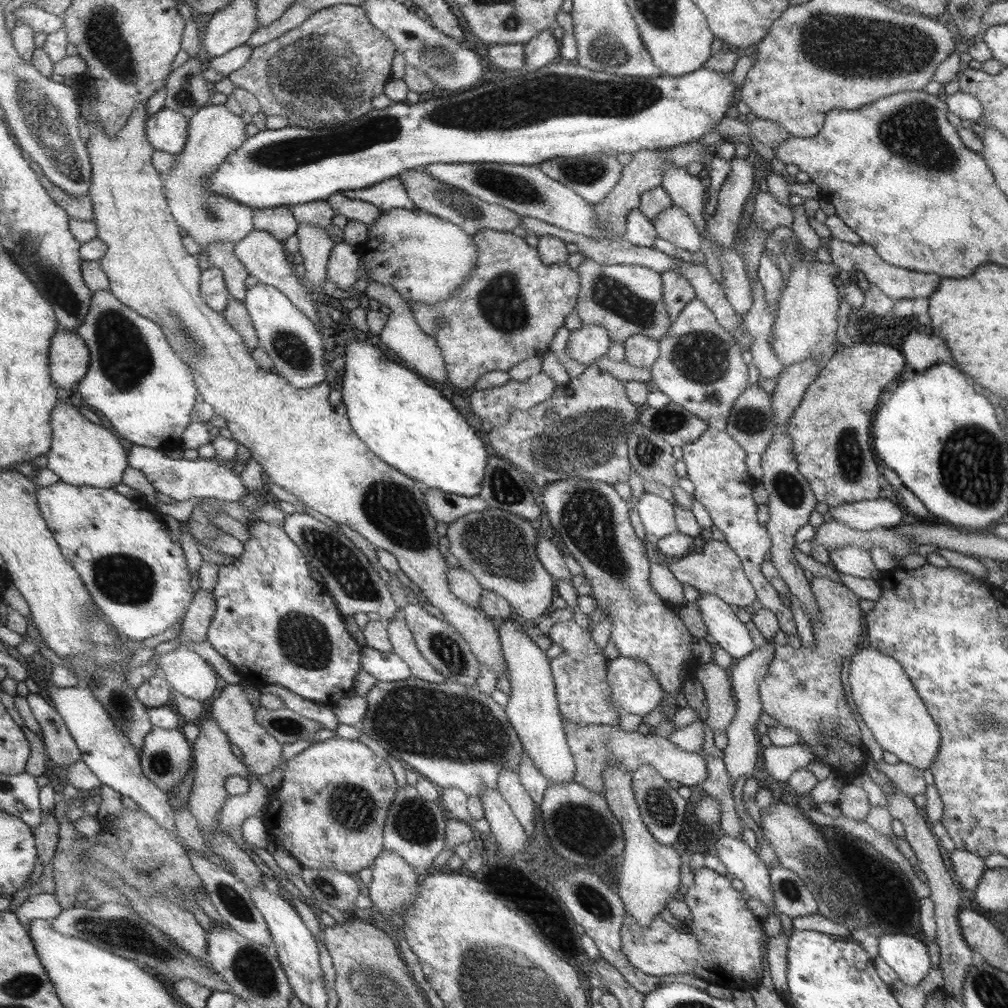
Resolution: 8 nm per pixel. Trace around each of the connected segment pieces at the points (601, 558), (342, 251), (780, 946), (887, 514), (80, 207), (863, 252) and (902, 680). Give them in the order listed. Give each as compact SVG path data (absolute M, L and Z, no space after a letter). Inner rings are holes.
M569 479L548 482L544 492L546 514L555 530L560 534L570 555L580 564L585 578L592 588L591 597L597 606L604 608L606 616L612 620L609 640L618 648L619 656L630 656L652 668L664 692L676 696L684 684L684 666L688 666L692 656L692 636L680 618L666 608L660 595L650 583L650 564L646 558L646 548L636 534L628 518L628 504L622 500L612 486L596 480Z
M346 241L335 243L331 258L327 262L327 278L340 290L354 292L352 286L359 279L358 268L360 268L358 247Z
M784 930L775 937L769 938L767 953L767 972L775 987L775 992L784 998L790 1000L788 991L788 962L787 945L789 939L786 938Z
M887 499L861 501L840 507L830 507L831 520L859 531L871 531L876 527L894 527L903 523L901 507Z
M46 174L41 176L41 180L42 184L48 188L48 192L55 197L55 201L61 207L67 209L72 217L80 218L80 220L97 220L95 202L92 200L91 195L76 197L52 182Z
M830 237L827 241L829 257L832 262L844 277L849 275L854 270L860 270L864 273L869 283L878 285L880 291L886 296L894 299L919 299L928 298L934 295L938 290L938 284L942 282L942 278L932 273L916 272L912 269L898 268L896 265L888 264L876 251L872 245L861 242L860 244L848 244L843 240Z
M868 645L852 657L848 670L854 708L872 731L876 742L883 750L896 754L900 761L918 769L930 769L942 746L942 733L904 672L903 665L878 647Z

